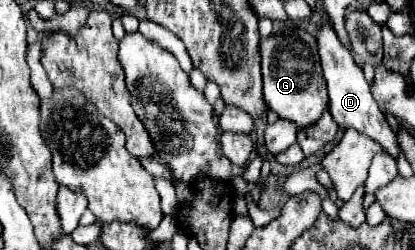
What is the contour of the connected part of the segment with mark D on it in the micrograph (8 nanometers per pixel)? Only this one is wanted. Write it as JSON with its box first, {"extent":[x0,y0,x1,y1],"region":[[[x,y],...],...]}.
{"extent":[318,18,398,158],"region":[[[322,18],[322,24],[318,28],[318,48],[320,48],[324,78],[328,84],[328,98],[330,98],[328,108],[330,108],[334,122],[341,129],[356,128],[356,130],[368,134],[370,138],[380,142],[388,154],[392,154],[396,158],[398,146],[396,146],[396,138],[392,134],[392,128],[386,122],[386,116],[378,110],[378,104],[370,92],[370,84],[366,82],[362,68],[354,62],[352,52],[342,44],[342,40],[338,38],[338,34],[328,18]]]}

